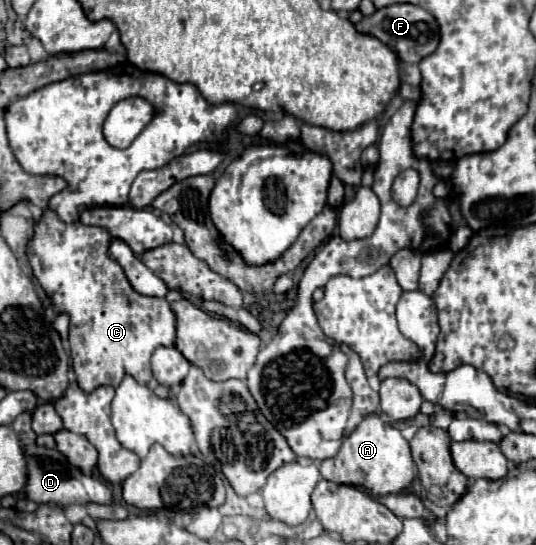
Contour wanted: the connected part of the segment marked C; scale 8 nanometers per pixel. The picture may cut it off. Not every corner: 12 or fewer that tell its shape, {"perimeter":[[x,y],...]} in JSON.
{"perimeter":[[45,211],[27,251],[71,319],[83,391],[153,377],[175,343],[167,299],[139,295],[101,227]]}

